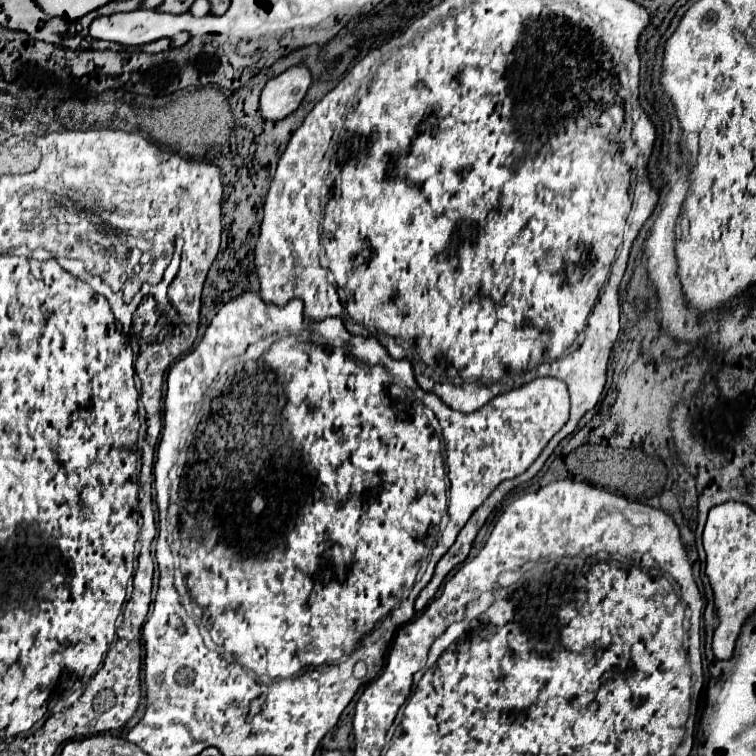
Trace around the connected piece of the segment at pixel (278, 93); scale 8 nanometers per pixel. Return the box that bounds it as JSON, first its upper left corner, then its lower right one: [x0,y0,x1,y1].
[260,64,312,120]

